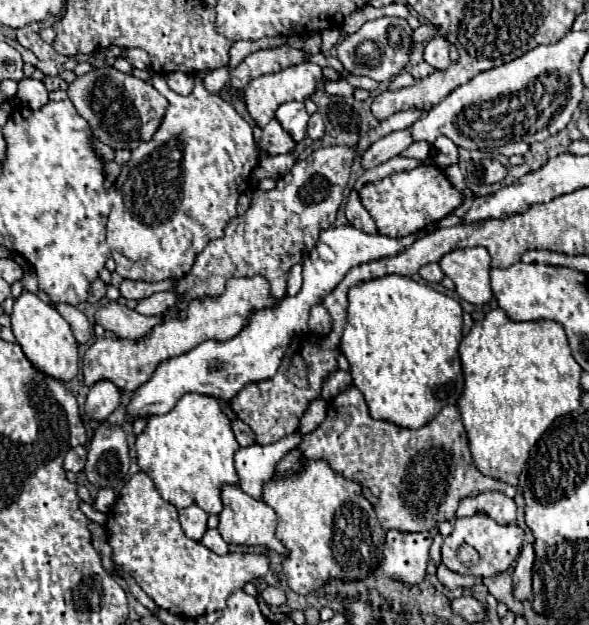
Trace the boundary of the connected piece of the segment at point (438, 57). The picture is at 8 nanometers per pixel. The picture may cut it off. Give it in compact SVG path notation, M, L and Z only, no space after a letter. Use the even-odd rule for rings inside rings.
M432 37L424 49L424 61L434 69L448 69L450 67L448 41L442 37Z

